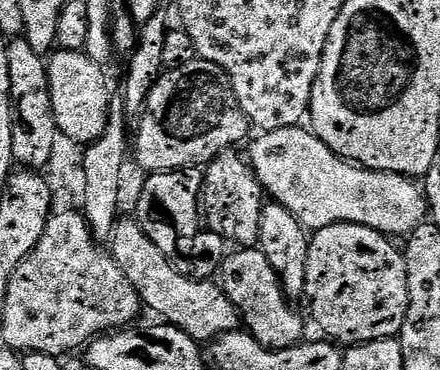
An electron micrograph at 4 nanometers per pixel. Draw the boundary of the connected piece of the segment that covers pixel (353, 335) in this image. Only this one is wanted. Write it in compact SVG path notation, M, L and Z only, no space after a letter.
M333 224L312 234L305 297L328 340L352 347L400 334L410 295L405 256L392 243L388 236L363 224Z

